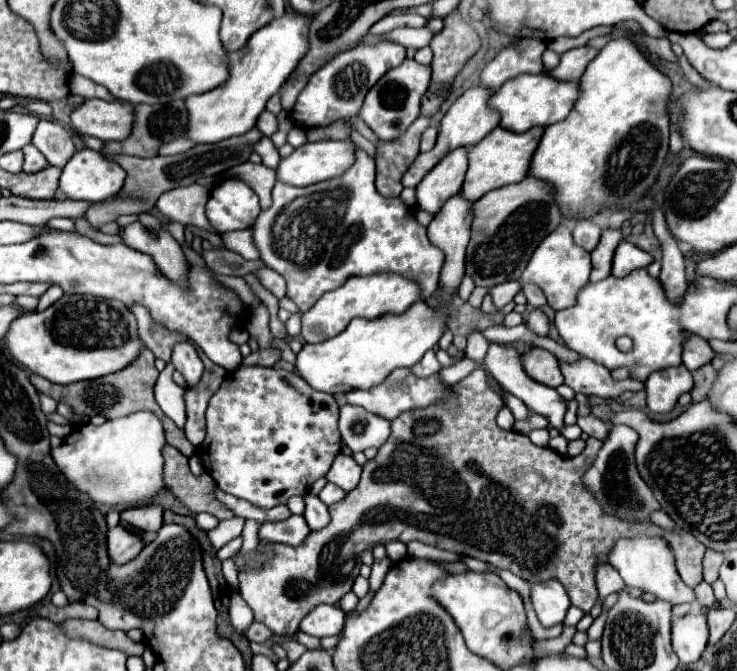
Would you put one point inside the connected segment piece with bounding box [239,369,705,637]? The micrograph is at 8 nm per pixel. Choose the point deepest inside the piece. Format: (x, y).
(520, 507)

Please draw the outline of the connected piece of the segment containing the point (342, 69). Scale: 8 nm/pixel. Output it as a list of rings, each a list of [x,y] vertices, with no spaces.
[[[379,41],[375,45],[359,45],[355,49],[343,51],[337,59],[331,59],[321,71],[313,73],[305,89],[299,93],[293,107],[291,119],[305,127],[323,127],[343,117],[353,117],[359,113],[365,93],[377,83],[385,71],[401,65],[405,59],[405,47],[395,41]]]

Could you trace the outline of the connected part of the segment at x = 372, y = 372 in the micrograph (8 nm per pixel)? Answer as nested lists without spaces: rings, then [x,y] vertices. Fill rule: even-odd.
[[[415,301],[409,313],[379,317],[373,321],[353,319],[343,333],[323,343],[303,345],[295,361],[295,373],[301,375],[315,391],[331,395],[347,393],[353,389],[371,389],[381,385],[385,377],[399,367],[413,367],[421,361],[427,349],[441,339],[445,317],[435,313],[425,301]]]

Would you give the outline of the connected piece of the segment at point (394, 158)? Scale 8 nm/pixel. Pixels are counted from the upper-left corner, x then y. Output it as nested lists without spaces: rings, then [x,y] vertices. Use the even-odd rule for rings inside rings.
[[[417,117],[405,133],[401,133],[393,141],[377,141],[375,143],[375,163],[377,163],[377,179],[375,187],[385,197],[399,197],[403,185],[401,177],[409,169],[409,163],[419,153],[419,139],[425,127],[429,127],[429,117]]]

